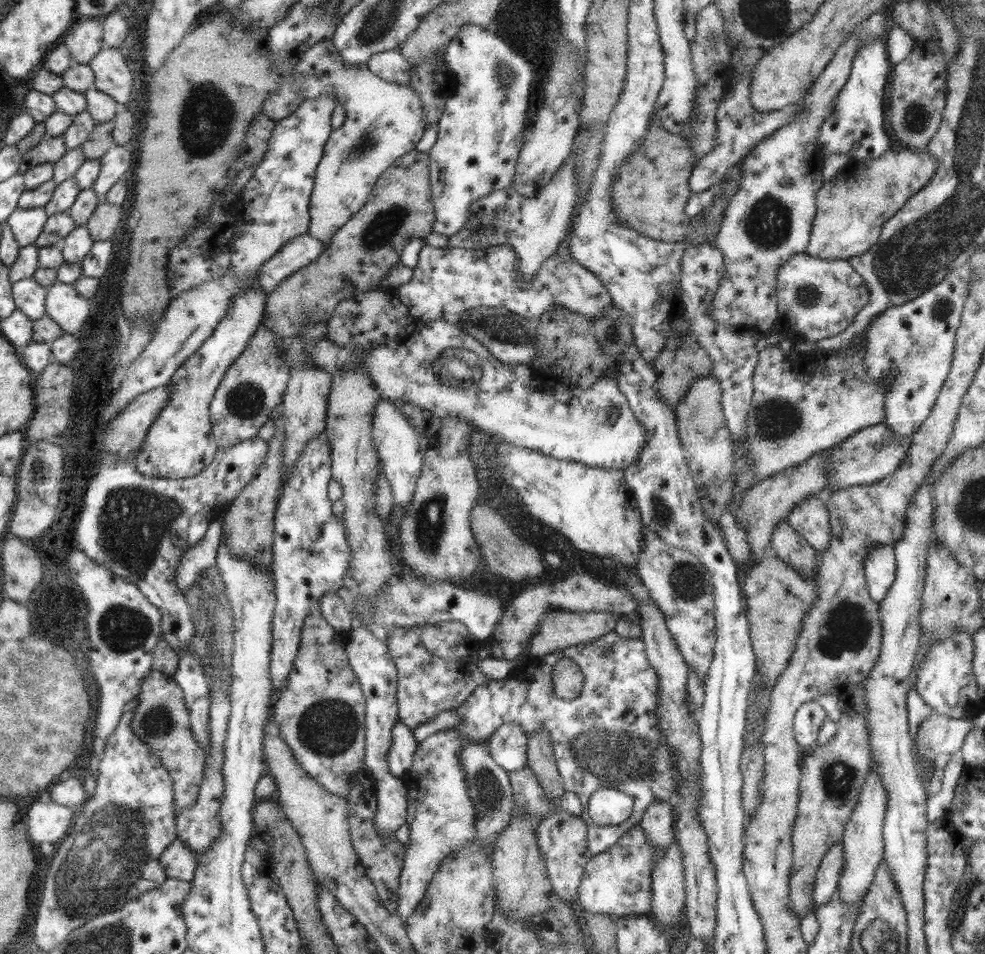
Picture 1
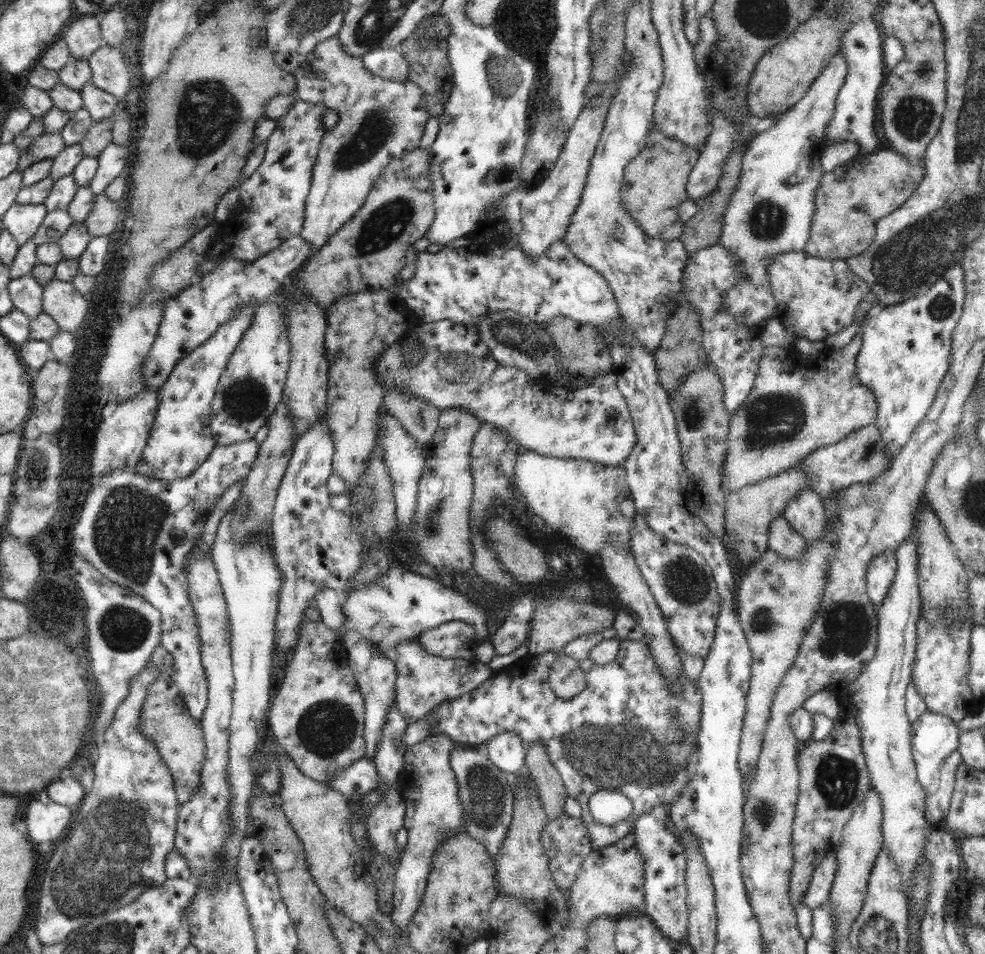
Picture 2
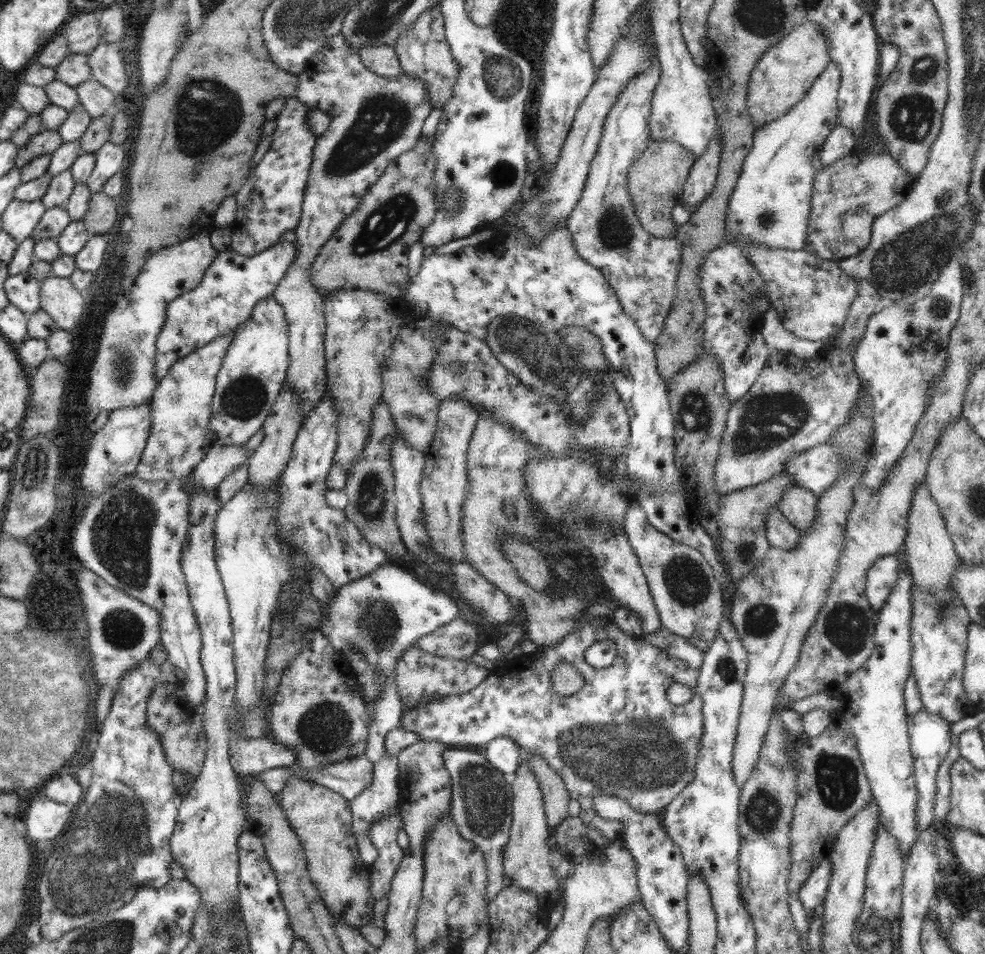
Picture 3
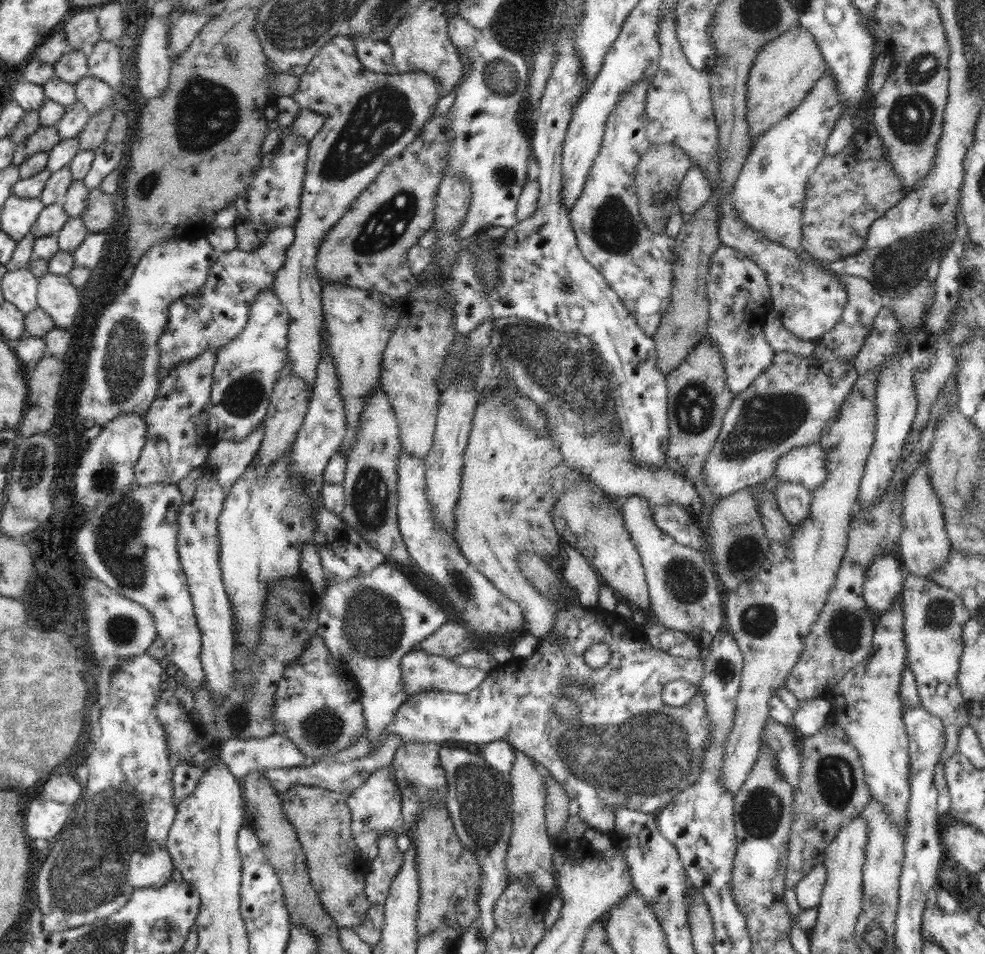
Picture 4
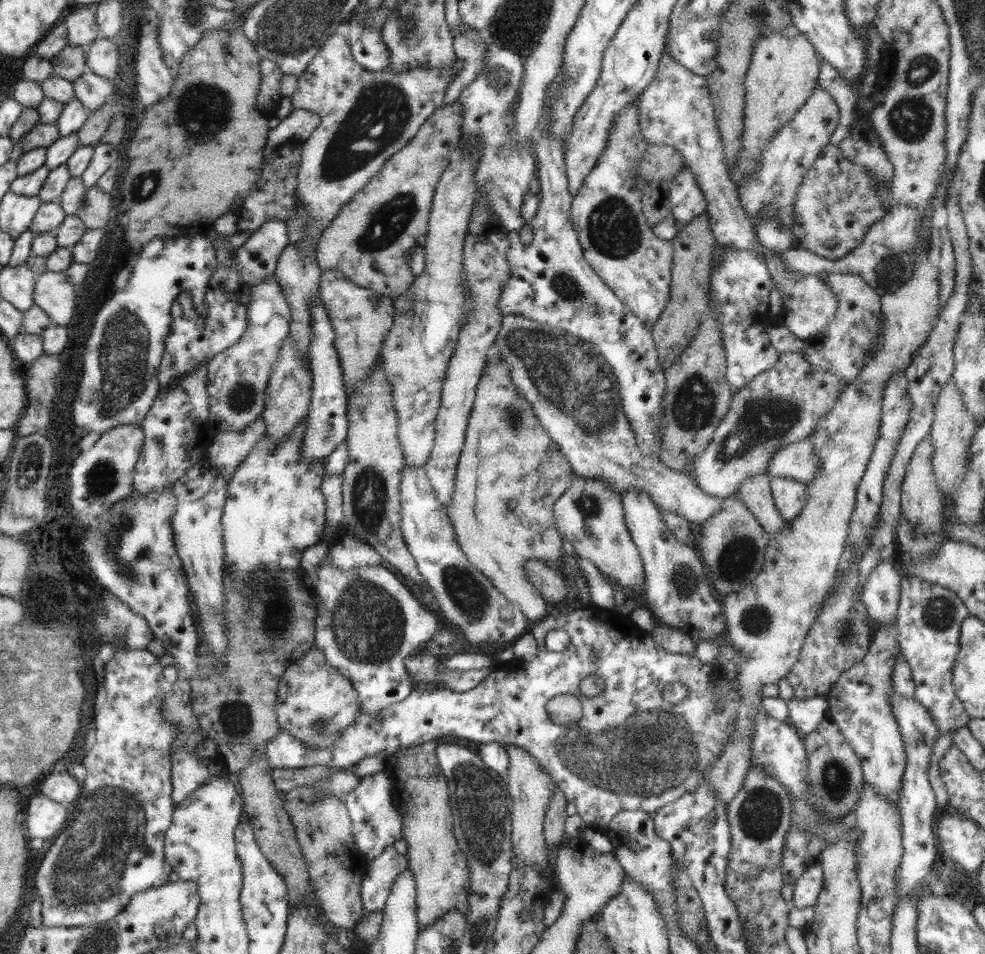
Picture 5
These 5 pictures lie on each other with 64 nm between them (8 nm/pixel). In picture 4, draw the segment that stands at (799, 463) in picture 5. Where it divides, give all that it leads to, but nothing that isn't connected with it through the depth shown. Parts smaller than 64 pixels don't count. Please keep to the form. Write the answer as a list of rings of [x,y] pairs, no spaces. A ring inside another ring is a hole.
[[[807,444],[783,454],[777,460],[774,477],[778,481],[801,484],[812,491],[826,482],[828,467],[823,446]]]

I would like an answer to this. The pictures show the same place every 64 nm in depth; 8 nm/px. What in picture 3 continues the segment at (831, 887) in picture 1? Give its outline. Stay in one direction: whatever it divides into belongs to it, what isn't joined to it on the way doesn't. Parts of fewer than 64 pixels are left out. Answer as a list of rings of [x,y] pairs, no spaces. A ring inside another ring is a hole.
[[[829,858],[824,859],[805,880],[797,897],[807,910],[821,909],[831,879],[832,865]]]

